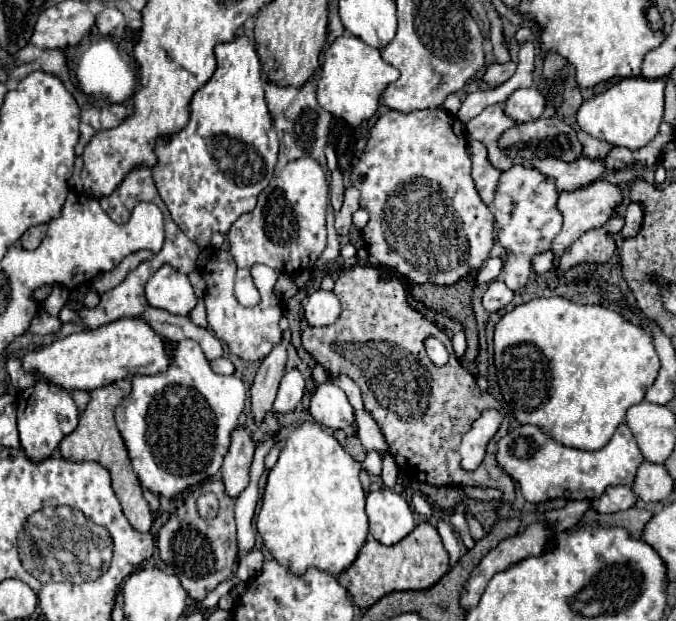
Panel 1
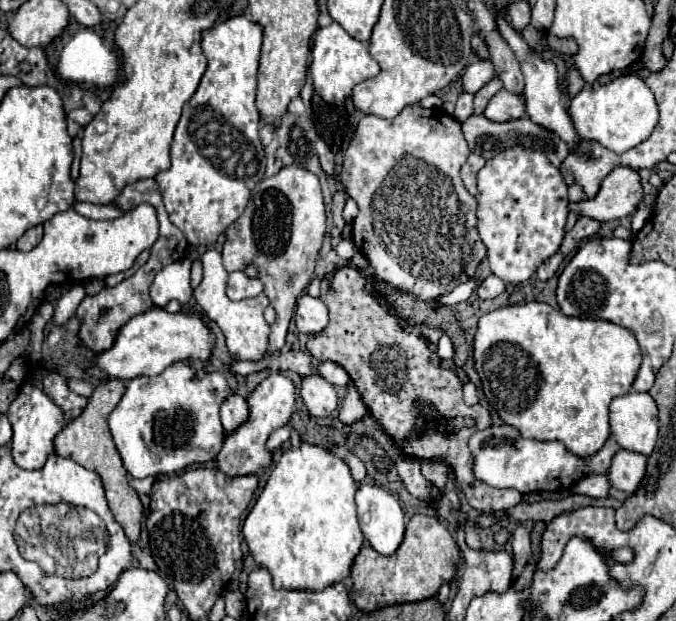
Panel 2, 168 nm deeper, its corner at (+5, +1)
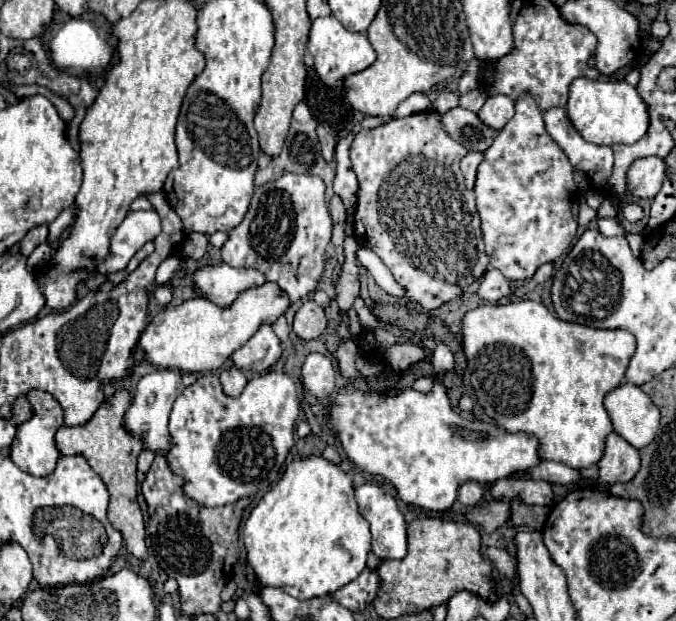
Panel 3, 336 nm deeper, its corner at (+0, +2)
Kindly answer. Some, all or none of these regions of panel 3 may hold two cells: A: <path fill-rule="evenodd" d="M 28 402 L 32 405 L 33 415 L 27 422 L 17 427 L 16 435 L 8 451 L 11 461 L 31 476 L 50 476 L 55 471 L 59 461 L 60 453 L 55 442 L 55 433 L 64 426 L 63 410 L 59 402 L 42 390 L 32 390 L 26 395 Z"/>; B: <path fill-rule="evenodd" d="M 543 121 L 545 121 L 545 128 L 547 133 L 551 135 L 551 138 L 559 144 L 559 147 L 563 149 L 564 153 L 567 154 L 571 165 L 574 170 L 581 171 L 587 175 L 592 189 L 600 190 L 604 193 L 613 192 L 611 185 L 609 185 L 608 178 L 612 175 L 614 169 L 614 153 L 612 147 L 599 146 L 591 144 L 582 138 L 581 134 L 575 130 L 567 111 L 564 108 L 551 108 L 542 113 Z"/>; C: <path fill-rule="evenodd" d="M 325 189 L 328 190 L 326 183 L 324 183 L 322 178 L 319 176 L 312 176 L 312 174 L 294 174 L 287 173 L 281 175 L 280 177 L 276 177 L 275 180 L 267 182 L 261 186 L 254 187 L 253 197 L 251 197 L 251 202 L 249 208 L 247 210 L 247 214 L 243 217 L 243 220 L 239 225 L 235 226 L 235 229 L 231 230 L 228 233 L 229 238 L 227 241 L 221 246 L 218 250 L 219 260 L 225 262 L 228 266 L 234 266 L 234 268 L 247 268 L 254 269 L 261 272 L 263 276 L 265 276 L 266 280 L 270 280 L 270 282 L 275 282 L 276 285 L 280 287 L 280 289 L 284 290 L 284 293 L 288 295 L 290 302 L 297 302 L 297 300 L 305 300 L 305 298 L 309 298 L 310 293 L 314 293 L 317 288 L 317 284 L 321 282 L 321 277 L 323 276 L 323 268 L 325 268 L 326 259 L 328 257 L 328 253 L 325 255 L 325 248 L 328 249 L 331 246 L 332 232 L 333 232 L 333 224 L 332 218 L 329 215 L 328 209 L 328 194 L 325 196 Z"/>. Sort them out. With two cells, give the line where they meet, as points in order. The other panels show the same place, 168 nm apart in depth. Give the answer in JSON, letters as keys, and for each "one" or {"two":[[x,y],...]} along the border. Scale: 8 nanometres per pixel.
{"A":"one","B":"one","C":"one"}

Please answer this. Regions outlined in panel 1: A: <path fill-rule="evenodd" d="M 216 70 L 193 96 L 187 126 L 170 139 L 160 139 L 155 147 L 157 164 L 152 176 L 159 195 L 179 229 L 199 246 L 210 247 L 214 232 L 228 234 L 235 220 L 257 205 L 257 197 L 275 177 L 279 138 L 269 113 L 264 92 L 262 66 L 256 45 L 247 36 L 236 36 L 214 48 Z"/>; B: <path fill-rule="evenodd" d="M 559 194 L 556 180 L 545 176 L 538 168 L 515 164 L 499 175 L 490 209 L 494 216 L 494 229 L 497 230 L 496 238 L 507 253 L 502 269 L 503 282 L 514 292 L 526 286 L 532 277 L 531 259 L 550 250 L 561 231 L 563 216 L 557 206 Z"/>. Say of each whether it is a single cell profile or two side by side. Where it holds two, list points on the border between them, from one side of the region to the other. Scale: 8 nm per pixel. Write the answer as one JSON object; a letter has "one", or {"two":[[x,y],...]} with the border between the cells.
{"A":"one","B":"one"}

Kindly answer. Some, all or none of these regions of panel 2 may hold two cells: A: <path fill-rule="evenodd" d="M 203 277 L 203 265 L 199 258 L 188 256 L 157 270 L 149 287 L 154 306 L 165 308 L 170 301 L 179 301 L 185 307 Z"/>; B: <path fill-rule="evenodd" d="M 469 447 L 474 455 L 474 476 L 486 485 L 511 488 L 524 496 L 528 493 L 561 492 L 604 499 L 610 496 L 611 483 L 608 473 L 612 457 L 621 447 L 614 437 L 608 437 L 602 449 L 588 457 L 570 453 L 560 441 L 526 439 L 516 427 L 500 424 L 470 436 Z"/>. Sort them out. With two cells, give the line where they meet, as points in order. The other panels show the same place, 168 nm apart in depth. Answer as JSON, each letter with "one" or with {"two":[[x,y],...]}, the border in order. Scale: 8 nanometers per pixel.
{"A":{"two":[[192,259],[190,262],[190,286],[192,288]]},"B":{"two":[[606,476],[604,474],[585,476],[570,492]]}}

